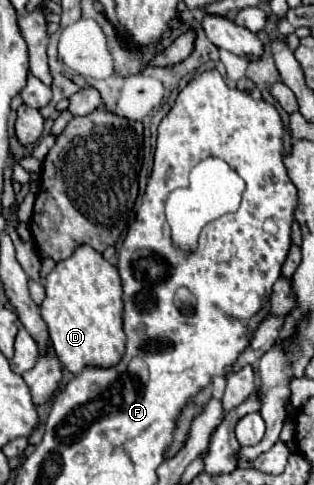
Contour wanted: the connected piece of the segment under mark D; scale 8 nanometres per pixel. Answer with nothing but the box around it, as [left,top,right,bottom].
[40,246,126,376]

